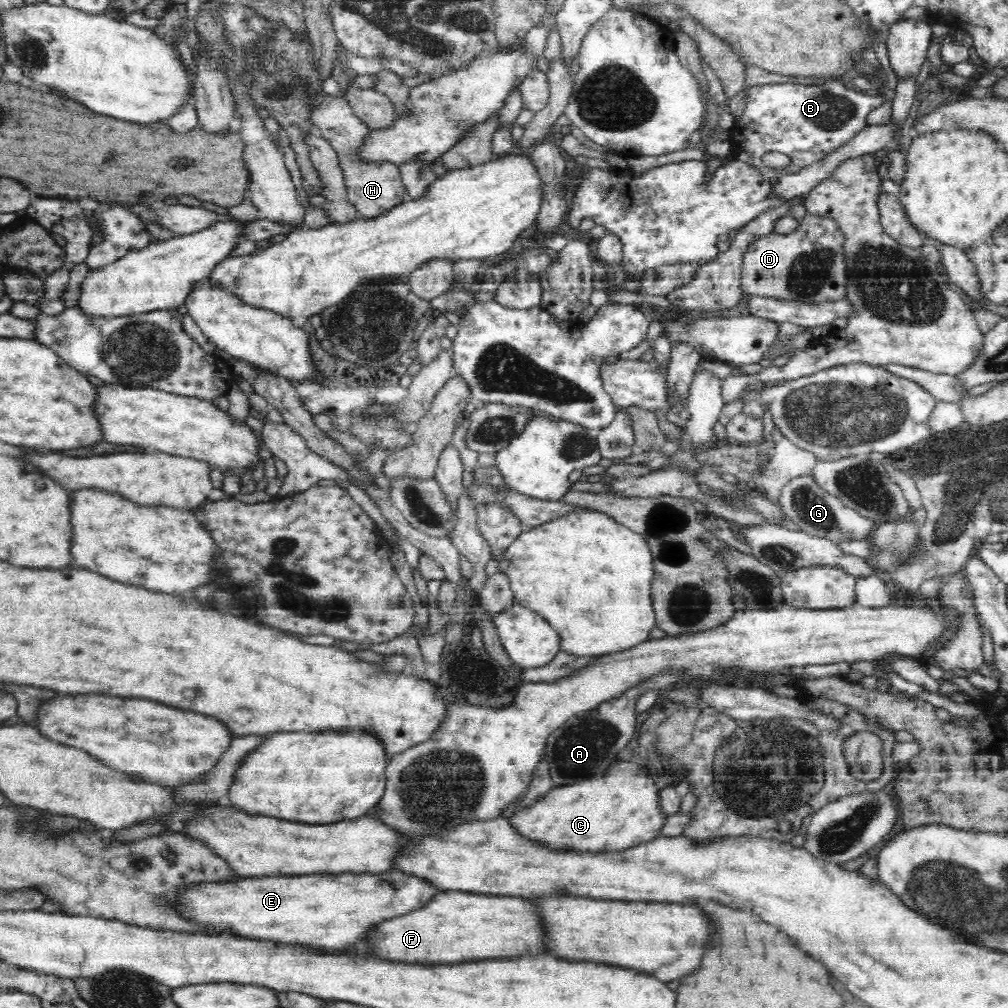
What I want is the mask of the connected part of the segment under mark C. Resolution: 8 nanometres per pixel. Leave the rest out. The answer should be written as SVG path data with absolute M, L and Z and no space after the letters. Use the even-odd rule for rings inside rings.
M624 762L624 764L612 765L614 768L606 772L604 778L592 778L584 780L572 786L558 786L552 788L540 796L534 804L515 812L508 821L514 830L530 839L531 842L542 843L552 851L562 852L590 852L590 854L611 853L625 851L627 848L636 847L658 836L662 836L662 828L667 816L660 807L658 786L646 770L646 765Z

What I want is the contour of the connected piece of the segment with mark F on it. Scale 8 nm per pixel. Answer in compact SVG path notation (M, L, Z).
M442 891L422 908L416 908L412 914L404 914L400 918L386 920L376 930L368 934L368 942L372 944L372 953L382 956L381 960L396 963L421 965L446 965L465 963L504 956L540 956L546 954L542 944L542 920L538 920L538 912L534 912L534 904L526 904L526 900L512 896L482 896L479 893L461 891Z

